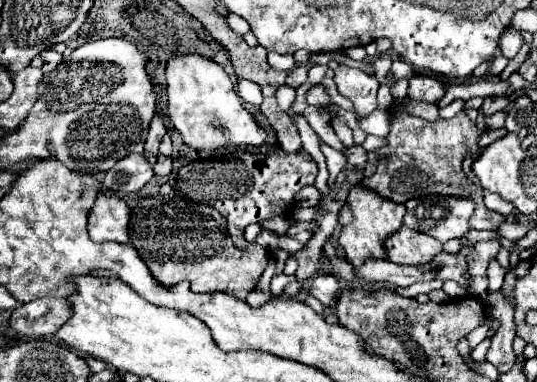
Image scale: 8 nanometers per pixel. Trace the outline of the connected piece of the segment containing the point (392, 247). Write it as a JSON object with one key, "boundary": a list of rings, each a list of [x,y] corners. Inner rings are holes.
{"boundary":[[[401,227],[397,233],[393,233],[385,241],[387,257],[393,263],[399,265],[425,265],[425,261],[431,261],[437,253],[443,251],[443,243],[435,237],[429,237],[425,233],[417,233],[415,229]]]}

